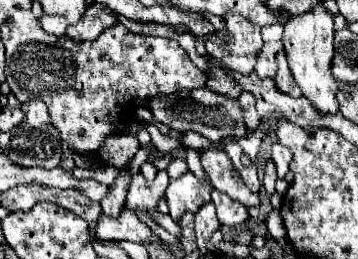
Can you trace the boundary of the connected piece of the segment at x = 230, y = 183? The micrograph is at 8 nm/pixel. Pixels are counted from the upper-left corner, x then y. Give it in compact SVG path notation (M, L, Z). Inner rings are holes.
M215 149L205 151L201 155L201 165L203 165L205 173L209 175L213 187L217 191L221 191L221 193L229 195L231 199L243 203L245 207L259 205L259 197L255 193L251 193L241 179L235 179L231 175L233 165L231 165L231 159L227 157L225 151L215 151Z

